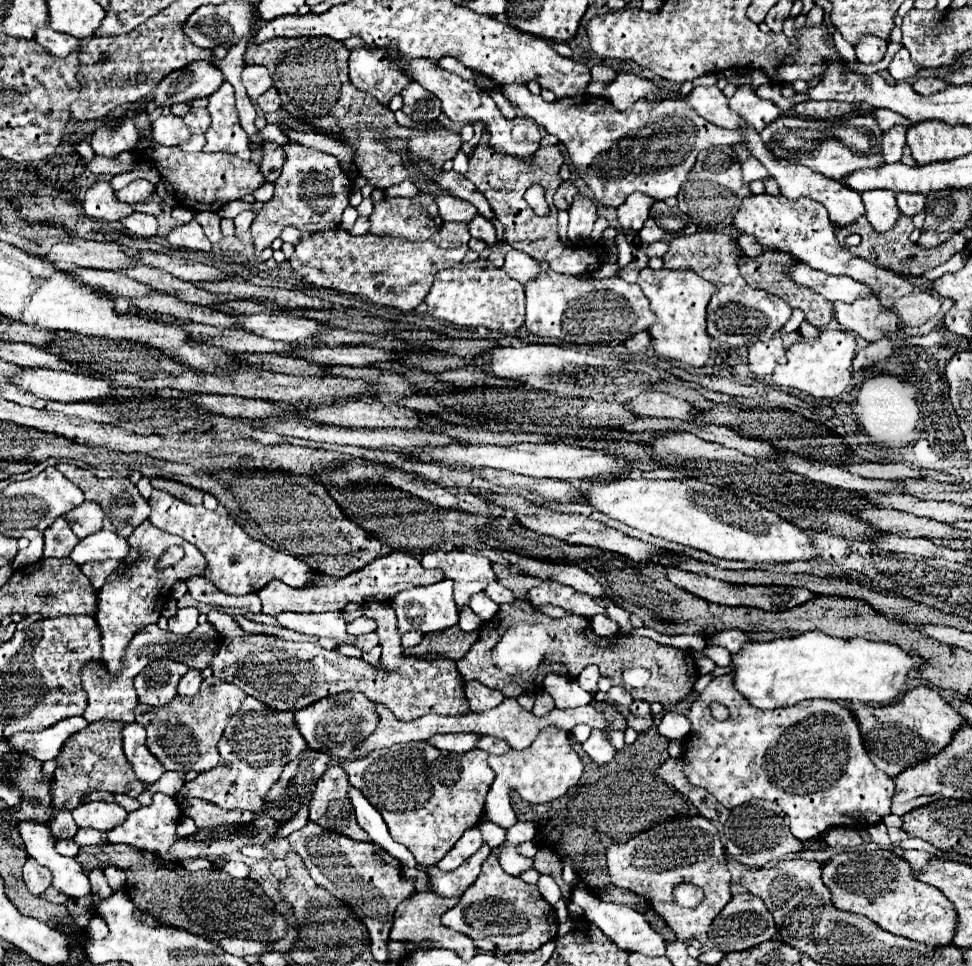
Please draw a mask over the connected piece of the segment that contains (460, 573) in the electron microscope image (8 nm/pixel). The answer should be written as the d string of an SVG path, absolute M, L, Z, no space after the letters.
M464 550L428 552L422 556L420 564L424 568L440 568L444 578L454 582L454 602L458 612L462 606L468 606L474 594L484 592L490 582L496 582L492 562L484 556L476 556Z

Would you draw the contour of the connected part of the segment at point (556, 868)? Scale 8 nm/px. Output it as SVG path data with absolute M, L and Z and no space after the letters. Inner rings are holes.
M540 846L538 854L534 856L534 870L538 870L540 874L550 874L554 878L554 882L560 886L562 890L562 898L568 902L570 896L572 896L572 886L568 886L564 880L562 880L562 862L560 858L556 856L554 850L546 848L546 846Z

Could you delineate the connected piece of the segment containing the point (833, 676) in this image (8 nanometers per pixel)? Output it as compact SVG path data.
M806 632L800 636L782 636L772 642L748 642L736 654L732 654L730 668L736 690L760 710L774 710L782 706L794 706L800 700L824 698L836 702L864 702L864 704L892 704L902 698L906 692L906 680L922 664L918 656L908 656L894 644L886 642L868 642L864 638L840 640L820 632Z

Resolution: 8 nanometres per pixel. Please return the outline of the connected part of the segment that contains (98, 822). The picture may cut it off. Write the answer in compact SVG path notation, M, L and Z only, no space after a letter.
M88 802L88 804L80 804L78 808L74 808L72 816L80 828L112 830L126 820L128 812L118 804Z

